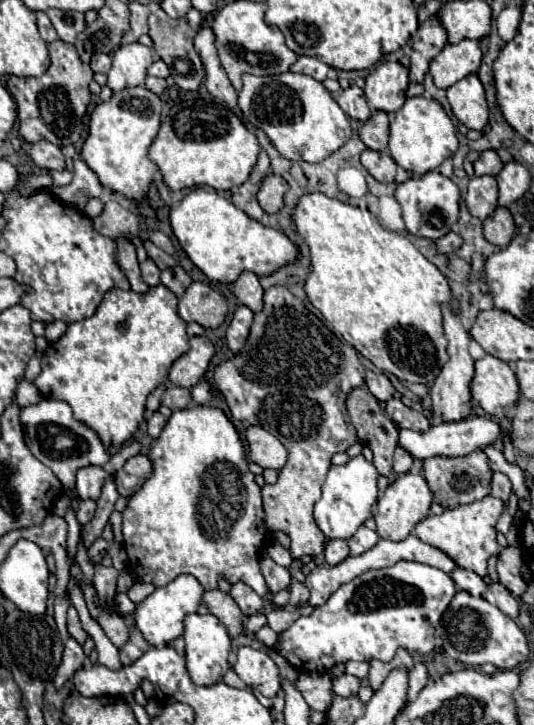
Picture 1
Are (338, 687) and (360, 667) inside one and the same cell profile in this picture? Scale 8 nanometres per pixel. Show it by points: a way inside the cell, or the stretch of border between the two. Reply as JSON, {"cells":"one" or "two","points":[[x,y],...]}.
{"cells":"two","points":[[346,673],[352,674],[353,676],[360,678],[361,681]]}

